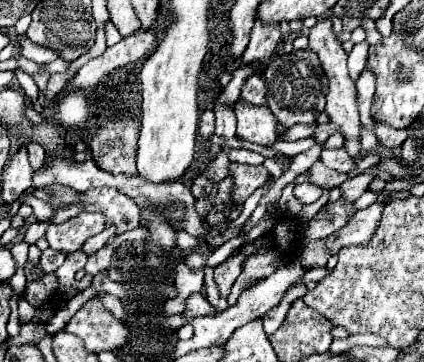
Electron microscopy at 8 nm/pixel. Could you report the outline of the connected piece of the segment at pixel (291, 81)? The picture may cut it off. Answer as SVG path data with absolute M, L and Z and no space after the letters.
M293 50L291 54L273 58L265 66L263 78L267 82L267 108L285 128L295 124L315 124L317 116L325 110L329 82L321 70L321 62L317 62L317 54L311 50Z

